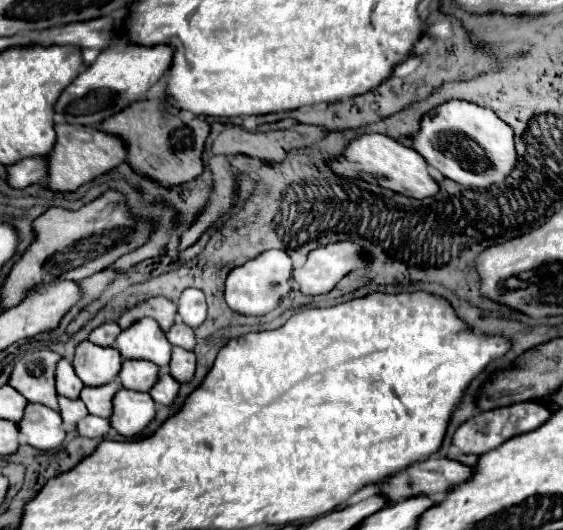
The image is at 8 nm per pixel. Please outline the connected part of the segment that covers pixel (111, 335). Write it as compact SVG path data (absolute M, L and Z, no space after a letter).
M104 322L96 330L90 332L88 340L98 346L112 346L118 334L120 334L120 326L116 322Z

